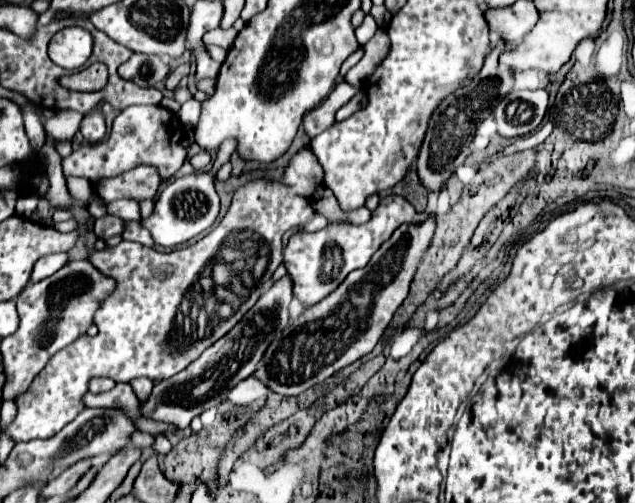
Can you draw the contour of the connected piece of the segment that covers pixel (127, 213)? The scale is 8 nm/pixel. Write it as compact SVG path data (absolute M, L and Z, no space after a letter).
M119 199L119 201L111 201L107 205L107 213L109 215L117 215L125 221L139 221L141 219L141 211L139 211L139 203L135 199Z

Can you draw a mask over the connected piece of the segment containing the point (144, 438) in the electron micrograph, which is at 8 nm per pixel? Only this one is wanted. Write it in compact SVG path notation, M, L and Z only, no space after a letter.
M135 433L135 437L131 437L131 443L133 445L139 445L141 449L151 449L153 443L155 443L155 437L149 435L149 433Z

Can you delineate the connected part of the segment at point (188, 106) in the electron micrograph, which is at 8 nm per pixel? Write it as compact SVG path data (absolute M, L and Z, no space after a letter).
M194 97L181 105L180 110L176 113L179 121L184 127L192 125L193 128L197 125L201 114L201 102Z

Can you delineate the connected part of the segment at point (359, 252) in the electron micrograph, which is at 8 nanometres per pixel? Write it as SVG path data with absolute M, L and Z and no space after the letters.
M389 195L381 199L379 207L373 211L373 217L363 225L327 225L317 233L293 235L285 247L283 263L287 267L287 275L291 275L295 281L295 295L305 305L321 301L339 283L343 283L353 269L365 267L381 243L387 241L399 225L421 223L423 219L425 213L415 213L411 203L407 203L401 195Z

